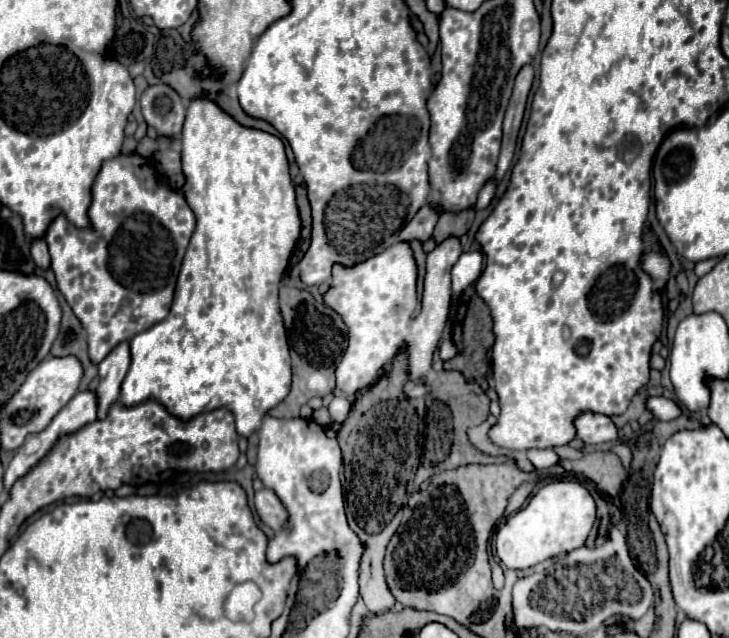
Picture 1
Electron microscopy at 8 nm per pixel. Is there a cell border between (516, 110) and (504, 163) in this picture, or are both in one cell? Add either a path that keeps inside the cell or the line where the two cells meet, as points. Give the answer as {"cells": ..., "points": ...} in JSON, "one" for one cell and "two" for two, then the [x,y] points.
{"cells":"one","points":[[515,127]]}

